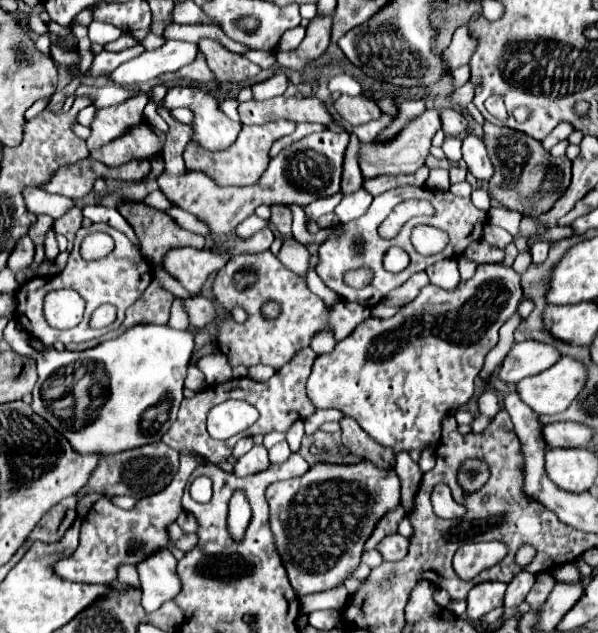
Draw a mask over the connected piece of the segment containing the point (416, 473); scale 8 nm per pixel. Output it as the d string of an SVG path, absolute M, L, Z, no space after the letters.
M400 452L396 456L396 468L394 470L396 470L400 484L402 484L402 506L406 508L406 512L410 512L416 490L418 490L420 480L422 480L422 470L418 468L416 462L410 460L408 452Z

